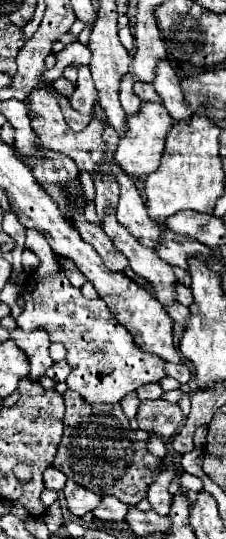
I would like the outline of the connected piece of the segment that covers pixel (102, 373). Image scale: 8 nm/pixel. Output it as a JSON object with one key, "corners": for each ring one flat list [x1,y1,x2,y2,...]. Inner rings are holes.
{"corners":[[26,231,26,249,38,255,40,267,32,271,30,283,24,283,22,287,24,311,16,323,26,331,44,329,50,335,50,341,60,341,66,347,66,361,72,367,66,379,68,389,76,391,90,405,118,403,124,395,138,387,146,383,160,383,166,377,164,361,154,353,138,349,130,333,114,321,102,299,84,299,80,289,70,285,54,251,40,233]]}

